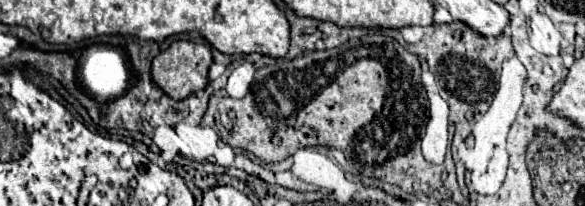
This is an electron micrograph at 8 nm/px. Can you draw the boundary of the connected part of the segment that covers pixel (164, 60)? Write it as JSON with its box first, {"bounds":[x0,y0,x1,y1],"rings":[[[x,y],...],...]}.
{"bounds":[152,40,212,100],"rings":[[[176,40],[152,60],[152,82],[160,86],[170,98],[184,100],[190,94],[206,88],[210,64],[212,64],[210,46],[188,42],[188,40]]]}

